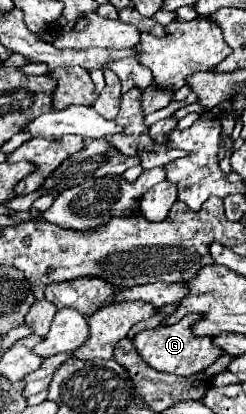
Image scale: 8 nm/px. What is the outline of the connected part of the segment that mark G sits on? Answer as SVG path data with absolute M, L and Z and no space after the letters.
M186 315L184 319L180 319L174 325L158 325L156 329L148 329L148 331L140 331L134 337L134 345L138 349L138 353L142 355L142 359L164 373L174 373L174 375L192 375L192 373L200 373L206 367L210 367L218 357L224 355L224 351L212 343L212 337L196 337L192 333L192 325L194 321L198 321L200 317L196 315Z

